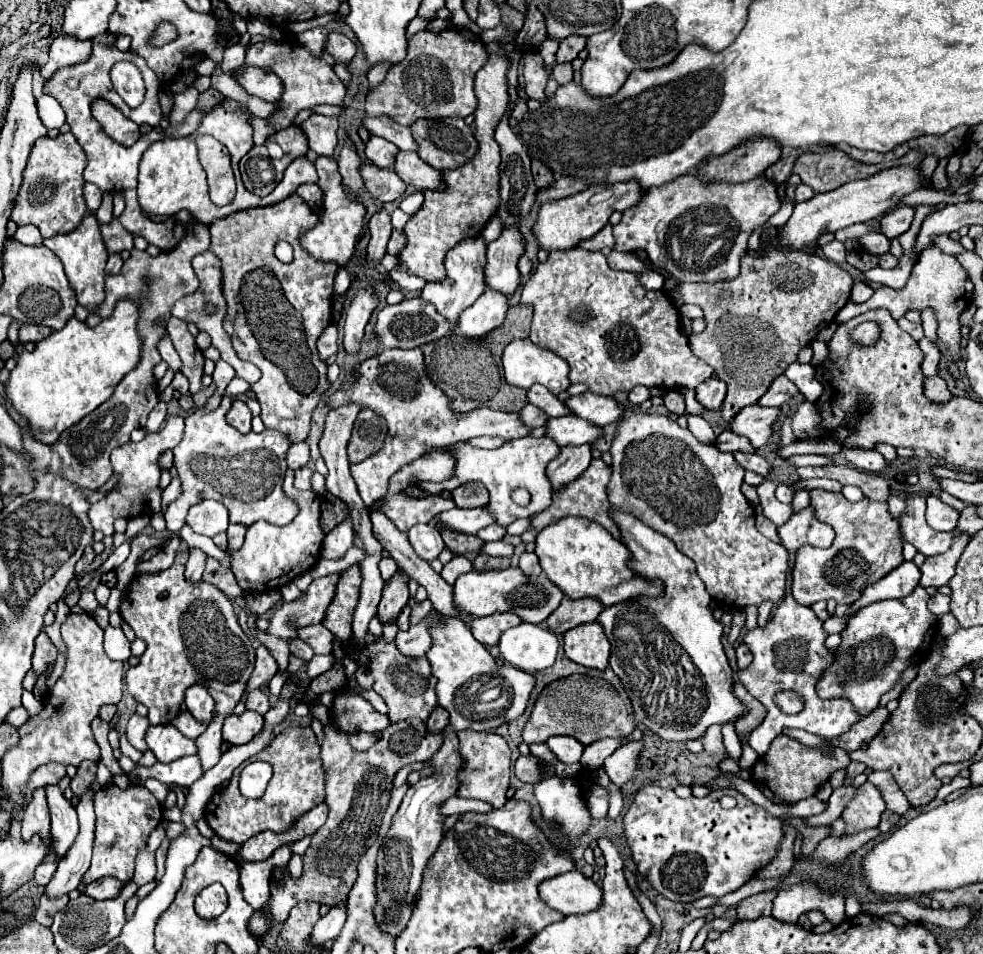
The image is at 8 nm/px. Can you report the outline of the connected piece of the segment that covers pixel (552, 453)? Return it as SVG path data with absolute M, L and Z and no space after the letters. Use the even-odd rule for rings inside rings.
M523 437L523 439L507 441L505 445L501 445L497 449L487 450L479 449L467 441L461 441L461 443L453 445L453 449L449 449L449 453L453 453L453 457L455 457L455 469L447 481L441 481L441 483L413 481L411 484L419 485L428 495L437 495L441 491L453 491L455 487L459 487L463 483L479 481L489 491L489 503L485 509L495 519L495 523L501 527L507 527L517 519L531 517L549 507L551 497L553 497L553 485L549 483L549 477L547 477L547 465L561 453L557 443L553 443L545 437L541 437L541 439ZM519 487L527 489L531 495L531 501L525 507L517 505L511 499L511 493Z

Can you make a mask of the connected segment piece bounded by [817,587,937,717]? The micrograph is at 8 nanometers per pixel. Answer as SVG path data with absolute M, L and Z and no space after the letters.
M915 587L915 591L903 599L877 601L851 615L841 633L841 645L833 651L833 663L817 681L817 695L821 699L845 697L861 717L871 715L879 699L899 683L903 671L919 665L931 652L937 617L929 611L927 603L927 591Z

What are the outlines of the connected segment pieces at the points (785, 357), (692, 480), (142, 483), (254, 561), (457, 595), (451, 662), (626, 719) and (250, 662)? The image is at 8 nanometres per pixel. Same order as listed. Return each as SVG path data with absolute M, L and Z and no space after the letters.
M795 251L793 255L769 255L769 259L745 255L737 279L713 283L713 301L695 303L705 311L707 327L699 335L689 335L689 347L695 357L709 363L715 369L715 375L727 383L727 395L721 407L725 421L733 419L741 407L757 403L769 383L797 359L797 353L807 347L821 329L833 323L835 313L847 303L851 289L853 279L843 267L819 255L797 255Z
M631 403L621 405L625 415L617 421L617 431L609 449L613 455L613 477L609 481L611 505L637 515L643 523L667 535L681 553L691 557L715 601L735 609L745 609L749 605L759 607L763 601L779 603L785 597L789 553L783 545L769 541L757 531L755 509L741 493L745 469L733 461L731 453L701 443L689 429L681 429L671 417L641 413L639 409L633 409Z
M175 415L175 417L169 417L169 421L163 425L161 431L157 433L149 433L145 435L143 441L139 443L125 443L123 447L115 449L111 453L111 463L113 463L113 473L119 477L119 481L115 483L115 487L111 491L105 493L105 497L97 503L91 505L89 509L89 519L91 519L91 525L99 531L103 531L103 535L113 535L114 522L119 517L125 517L125 519L133 519L133 517L141 517L147 513L149 509L149 491L153 489L159 489L163 491L163 487L159 485L159 477L161 477L161 465L159 465L159 457L163 451L167 449L173 449L181 443L183 439L183 431L185 431L185 419L181 415Z
M293 471L285 473L283 487L287 491L291 491L287 495L299 503L299 515L285 527L275 527L275 525L269 525L265 521L257 521L257 523L249 525L241 551L231 553L231 559L233 559L231 569L235 573L235 579L239 581L241 589L245 589L249 593L263 593L263 591L287 585L297 575L309 571L319 559L321 543L325 539L325 531L321 529L321 523L319 523L321 497L313 491L295 489Z
M503 569L503 571L471 571L461 575L453 585L453 605L459 613L475 617L489 617L493 613L517 613L527 623L541 623L547 619L555 607L561 603L563 593L553 585L545 573L539 577L527 577L521 569Z
M441 615L439 621L429 627L429 635L433 639L433 647L427 651L427 659L433 675L437 677L439 705L449 711L455 733L461 729L493 731L499 725L517 719L525 711L535 677L515 667L497 665L485 645L473 637L469 623Z
M569 675L547 685L523 727L525 743L545 743L553 735L571 735L583 745L589 745L601 737L627 737L635 729L629 709L611 683L589 675Z
M173 563L169 569L159 571L159 573L135 575L131 579L129 587L125 589L125 597L121 597L119 613L121 613L123 621L135 631L135 635L147 643L147 649L141 655L139 663L135 667L129 667L127 677L125 677L125 685L127 685L127 691L133 695L133 699L137 703L143 703L149 709L149 723L151 725L171 723L181 711L181 703L185 701L185 691L193 685L203 685L211 693L211 697L215 699L217 715L206 731L195 739L198 748L197 755L201 759L203 770L211 769L221 757L223 719L227 715L231 715L235 705L241 701L241 695L245 691L245 683L249 681L251 671L255 666L255 648L237 621L233 603L229 601L229 597L223 591L219 591L211 583L187 581L185 579L185 565Z

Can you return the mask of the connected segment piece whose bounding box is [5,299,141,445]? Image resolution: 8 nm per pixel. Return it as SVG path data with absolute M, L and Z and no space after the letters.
M131 299L119 301L113 315L97 327L89 329L73 317L63 329L39 341L33 351L21 351L5 383L5 395L13 409L27 419L23 431L45 445L53 445L65 429L107 401L125 373L139 363L141 339L137 339L135 329L137 317L137 305Z

